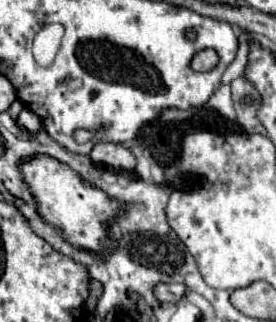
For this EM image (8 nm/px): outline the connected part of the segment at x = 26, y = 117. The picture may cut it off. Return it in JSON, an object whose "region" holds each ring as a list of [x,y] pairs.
{"region":[[[24,107],[20,112],[17,122],[20,126],[28,130],[30,133],[37,133],[41,127],[42,123],[38,116],[36,116],[28,107]]]}

